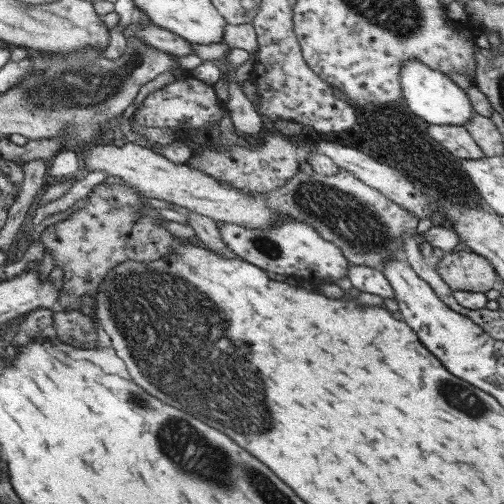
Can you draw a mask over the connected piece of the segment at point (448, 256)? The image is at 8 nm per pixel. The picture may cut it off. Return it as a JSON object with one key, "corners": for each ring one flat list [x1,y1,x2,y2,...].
{"corners":[[447,252,439,259,434,269,452,291,484,293,498,287,497,276,488,260,475,253]]}

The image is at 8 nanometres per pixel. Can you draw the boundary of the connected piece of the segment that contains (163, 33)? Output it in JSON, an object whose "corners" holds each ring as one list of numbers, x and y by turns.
{"corners":[[133,20,132,24,125,26,121,32,125,38,137,37,139,41,155,47,157,50,173,54,173,56,189,56,193,53,191,43,169,30,151,25,137,25]]}

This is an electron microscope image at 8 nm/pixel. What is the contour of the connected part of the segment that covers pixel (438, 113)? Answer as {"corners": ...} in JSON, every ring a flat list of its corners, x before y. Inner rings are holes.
{"corners":[[407,60,399,70,399,83,405,104,415,116,435,126,465,126,471,120,474,110,466,94,449,77,425,66,421,60]]}

